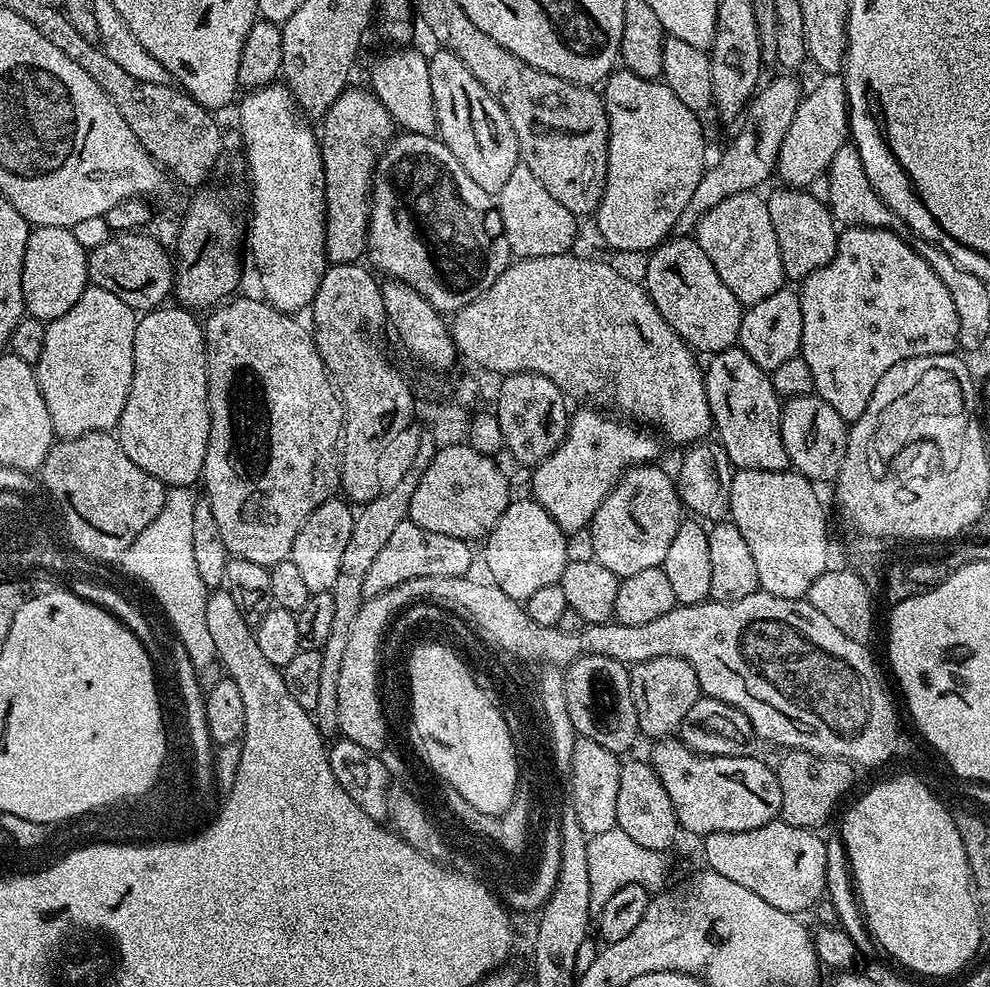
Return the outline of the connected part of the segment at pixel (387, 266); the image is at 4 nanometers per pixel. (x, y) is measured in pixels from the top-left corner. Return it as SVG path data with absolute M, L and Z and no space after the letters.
M413 132L397 135L392 143L380 153L380 158L376 162L375 171L372 174L372 190L368 209L367 251L370 256L372 252L373 262L385 272L383 274L385 277L400 280L406 286L418 290L418 294L422 294L422 298L426 298L430 302L430 306L434 306L441 314L455 314L470 302L474 302L496 281L498 274L502 274L502 270L506 270L510 263L508 239L504 233L500 210L493 193L482 190L482 186L478 186L478 182L474 182L474 178L470 178L470 174L466 174L466 170L462 170L462 162L458 162L458 158L454 158L454 154L450 154L450 150L443 140L436 136L423 136Z

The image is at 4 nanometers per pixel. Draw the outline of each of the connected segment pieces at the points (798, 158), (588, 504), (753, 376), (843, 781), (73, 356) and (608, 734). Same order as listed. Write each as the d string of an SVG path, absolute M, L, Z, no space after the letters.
M827 74L820 79L801 99L790 130L783 139L782 150L779 151L776 174L787 187L808 188L814 179L825 175L838 150L849 143L851 137L848 95L843 77Z
M580 406L571 413L568 422L568 432L563 443L555 452L546 457L531 469L532 492L531 499L542 505L550 518L558 522L558 526L564 533L577 532L589 527L602 502L612 493L617 482L624 477L625 471L634 468L638 464L651 464L660 452L661 441L651 436L651 431L637 426L624 418L617 418L604 410L597 410L592 406Z
M738 346L728 348L725 352L717 352L709 360L712 361L706 364L704 372L706 396L712 410L715 435L718 437L719 444L725 448L733 469L789 471L788 455L786 446L782 444L782 430L780 429L782 400L774 390L771 375L762 371L750 358L750 354L746 354Z
M788 750L783 753L780 768L775 769L782 786L782 806L779 819L790 826L802 826L813 830L823 829L823 824L832 816L836 803L847 794L856 780L857 769L846 760L833 756L819 756L813 752Z
M89 286L62 318L47 321L46 342L42 342L42 354L34 367L57 437L107 432L120 423L134 370L137 319L136 309L126 306L122 298Z
M580 656L573 664L567 665L564 672L564 681L566 682L566 710L570 714L570 722L574 722L577 737L584 737L593 742L598 742L599 746L605 747L606 750L617 754L628 754L632 747L636 744L636 739L641 739L642 733L638 726L638 714L634 710L634 698L630 694L630 678L628 677L629 665L618 662L614 658L602 658L601 656Z

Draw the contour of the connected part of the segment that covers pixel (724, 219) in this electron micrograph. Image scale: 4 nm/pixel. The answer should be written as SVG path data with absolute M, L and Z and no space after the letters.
M759 191L739 192L714 206L696 223L694 239L702 250L706 250L706 258L714 262L714 270L718 270L718 278L730 286L730 294L738 298L741 306L747 306L754 302L762 302L762 298L770 298L774 290L785 287L782 254L779 253L778 237L774 232L774 225L770 220L770 211L767 210L765 197Z

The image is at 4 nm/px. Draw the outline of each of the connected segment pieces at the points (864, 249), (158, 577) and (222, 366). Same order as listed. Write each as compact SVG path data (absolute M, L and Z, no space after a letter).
M848 226L839 233L837 238L837 252L824 268L816 269L802 280L798 291L802 302L802 346L800 355L803 356L806 366L810 366L810 374L814 374L814 392L820 396L846 422L862 418L866 406L870 406L870 398L874 394L874 386L894 366L903 360L918 358L919 356L946 356L957 351L960 342L960 327L958 326L958 310L954 306L954 298L950 298L950 290L946 290L946 282L930 270L926 258L922 258L912 249L911 243L905 237L889 232L886 228L861 228Z
M168 488L162 510L124 551L128 569L144 577L155 589L159 611L168 615L173 633L177 630L204 630L206 627L206 602L210 590L202 578L198 578L198 569L194 566L191 533L195 501L192 494L187 488Z
M244 296L241 300L229 299L207 313L208 321L203 321L204 341L208 347L208 409L210 410L210 434L206 446L206 458L202 473L202 485L208 493L208 505L214 510L214 519L218 522L218 531L222 534L222 542L226 542L229 557L246 558L246 562L258 562L258 566L272 569L275 564L289 559L294 546L294 538L298 538L298 530L322 506L322 502L333 499L340 488L340 458L342 455L342 433L344 430L344 403L336 390L328 367L316 349L311 331L299 324L295 315L279 312L263 299L251 300Z

